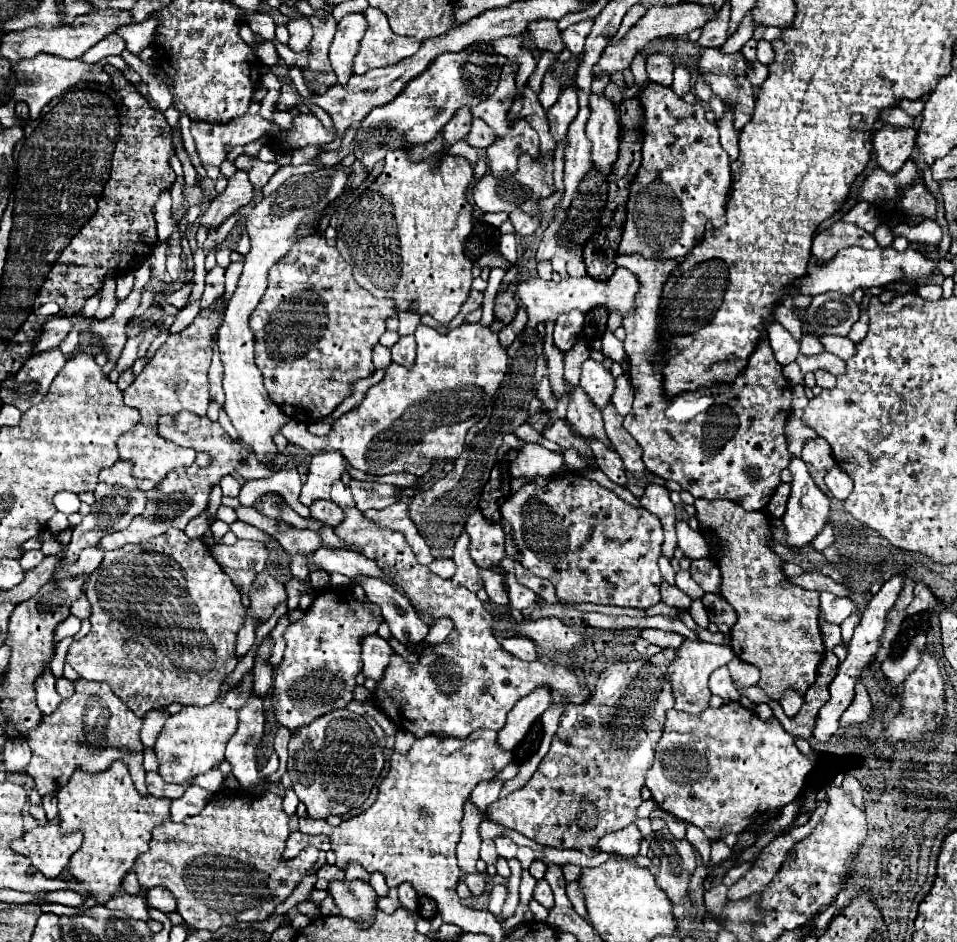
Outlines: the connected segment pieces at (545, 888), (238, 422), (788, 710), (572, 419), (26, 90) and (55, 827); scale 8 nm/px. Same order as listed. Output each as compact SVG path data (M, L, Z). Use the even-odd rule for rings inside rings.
M539 880L539 882L537 882L537 886L535 886L535 890L533 890L533 898L535 898L541 906L545 906L547 910L553 908L553 892L551 892L551 886L547 884L547 880Z
M323 168L313 174L305 176L291 176L285 180L273 194L265 196L245 218L245 228L251 236L251 252L245 256L245 268L239 278L237 290L233 298L227 304L225 318L219 330L219 352L225 366L223 376L223 390L225 390L225 412L239 432L239 438L251 446L259 462L271 462L277 456L277 446L273 442L273 436L285 426L291 418L285 416L267 396L267 390L263 386L261 370L253 362L253 332L249 328L249 316L263 298L263 292L267 288L267 272L269 268L289 252L293 242L297 242L295 230L301 222L301 218L321 212L325 206L329 206L345 188L347 174L335 168Z
M787 692L787 694L781 698L783 712L785 712L789 718L793 718L793 716L799 712L801 704L803 704L803 698L801 698L799 694L795 694L795 692Z
M577 388L571 394L567 422L573 426L573 430L581 438L585 438L585 440L601 440L603 444L613 448L609 438L607 438L607 434L605 434L605 430L603 430L601 412L589 402L589 398L585 396L585 392L581 388Z
M37 54L37 58L31 58L31 60L25 60L25 62L17 62L17 66L13 66L15 74L17 74L17 80L21 84L15 86L15 92L13 92L13 102L25 102L29 106L29 120L37 118L41 108L51 102L55 96L59 96L63 90L67 88L73 88L77 86L79 82L97 82L97 84L103 84L107 88L113 86L109 74L103 70L103 66L89 66L85 62L79 62L79 60L63 60L63 58L49 58L49 54ZM23 80L31 80L31 84L23 84Z
M47 822L13 840L11 848L31 860L29 874L41 872L47 878L57 878L69 864L69 858L79 850L81 840L81 832L65 836L59 832L59 824Z

